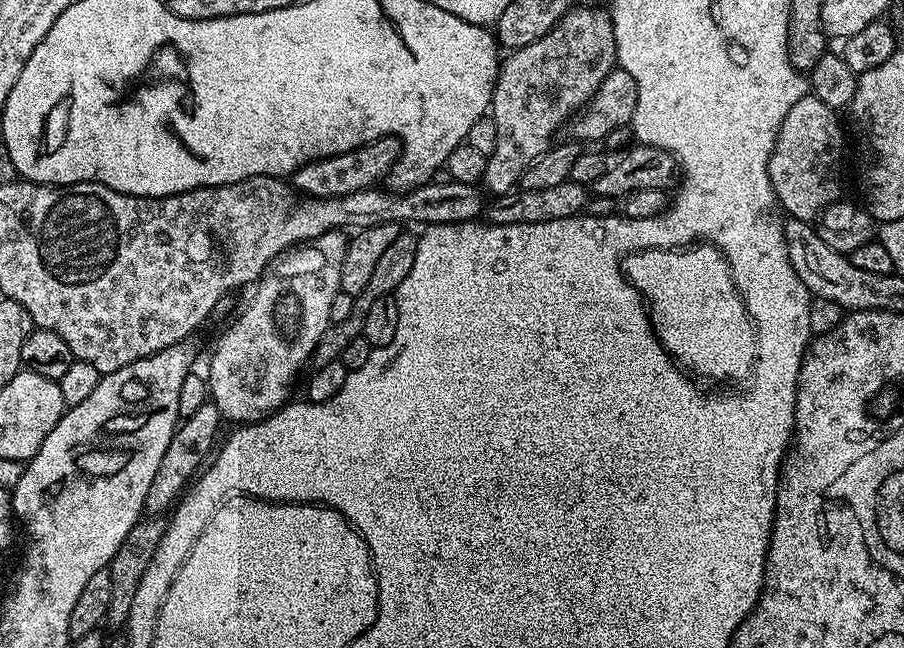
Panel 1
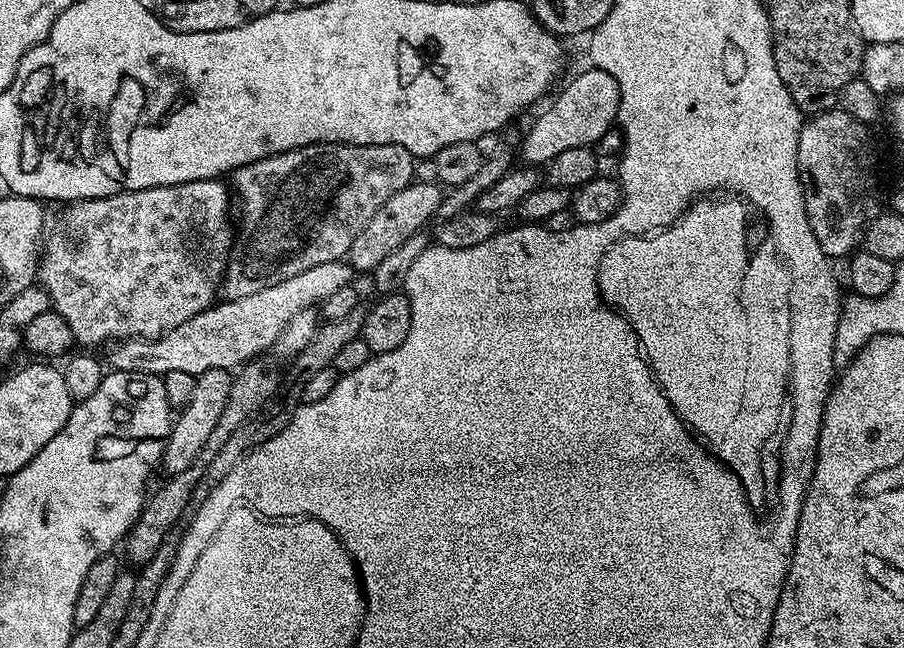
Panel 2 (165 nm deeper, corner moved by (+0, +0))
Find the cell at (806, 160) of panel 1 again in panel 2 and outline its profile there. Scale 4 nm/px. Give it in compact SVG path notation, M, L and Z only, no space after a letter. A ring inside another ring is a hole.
M833 106L827 112L809 115L800 125L798 134L798 174L806 202L806 218L818 246L822 246L824 255L829 258L847 257L857 251L862 233L868 221L876 215L876 152L872 149L869 129L862 122L850 118L843 108Z

